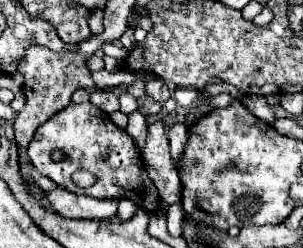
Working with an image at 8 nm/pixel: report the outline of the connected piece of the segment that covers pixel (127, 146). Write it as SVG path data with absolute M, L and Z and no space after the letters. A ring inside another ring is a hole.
M68 104L64 110L54 114L48 122L44 122L32 142L28 144L28 156L34 168L54 180L58 186L76 192L88 194L94 198L130 198L134 204L142 206L148 212L158 208L158 190L150 186L150 178L142 164L140 152L132 138L128 138L126 130L120 130L108 114L104 114L94 104ZM60 150L64 154L62 160L54 162L52 152ZM76 170L88 170L96 174L98 182L90 188L78 188L72 182L72 174Z

